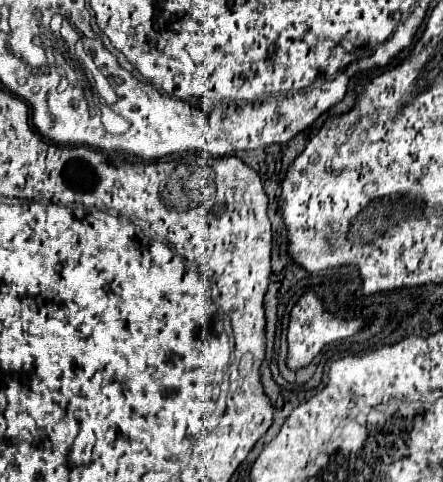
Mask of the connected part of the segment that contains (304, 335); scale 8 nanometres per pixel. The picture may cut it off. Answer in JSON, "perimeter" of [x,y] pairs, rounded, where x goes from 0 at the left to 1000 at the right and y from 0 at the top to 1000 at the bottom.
{"perimeter":[[[695,606],[686,610],[673,631],[655,647],[655,672],[650,672],[650,759],[659,768],[686,763],[704,751],[704,743],[727,726],[731,714],[745,714],[754,705],[774,705],[804,693],[817,680],[831,676],[831,664],[763,664],[758,656],[740,651],[727,639],[727,622]]]}

